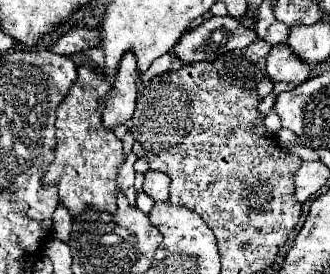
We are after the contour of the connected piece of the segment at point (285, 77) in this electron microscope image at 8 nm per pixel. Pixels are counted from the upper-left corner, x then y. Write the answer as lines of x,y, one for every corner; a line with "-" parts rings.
278,44
266,58
268,78
274,82
302,84
310,76
310,66
302,62
286,44

